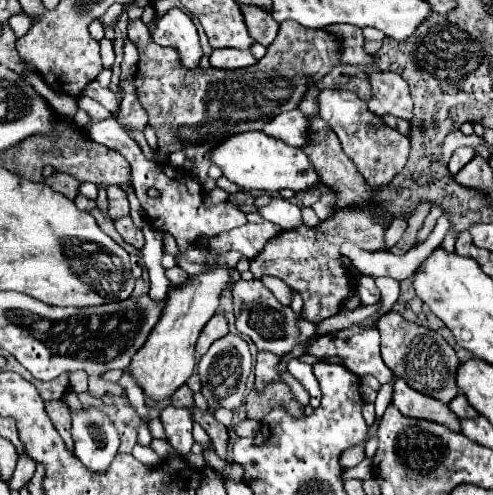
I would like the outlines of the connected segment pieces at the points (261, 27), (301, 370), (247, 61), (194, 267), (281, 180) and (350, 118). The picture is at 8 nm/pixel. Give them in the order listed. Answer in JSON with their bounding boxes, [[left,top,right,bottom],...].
[[241,5,279,47],[289,357,321,407],[209,49,257,69],[178,259,209,276],[211,131,321,193],[319,91,409,185]]

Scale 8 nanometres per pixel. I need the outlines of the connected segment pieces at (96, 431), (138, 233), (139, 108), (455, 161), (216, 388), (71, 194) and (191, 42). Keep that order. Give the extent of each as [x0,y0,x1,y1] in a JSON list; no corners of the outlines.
[[71,407,119,471],[115,217,145,249],[117,75,147,131],[449,147,477,175],[197,333,253,409],[45,173,79,199],[149,9,203,69]]

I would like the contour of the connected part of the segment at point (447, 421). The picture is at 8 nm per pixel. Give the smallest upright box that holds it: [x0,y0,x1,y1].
[393,381,461,431]

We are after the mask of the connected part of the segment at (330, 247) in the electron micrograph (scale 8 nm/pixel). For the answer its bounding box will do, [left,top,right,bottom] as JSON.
[249,209,385,323]

